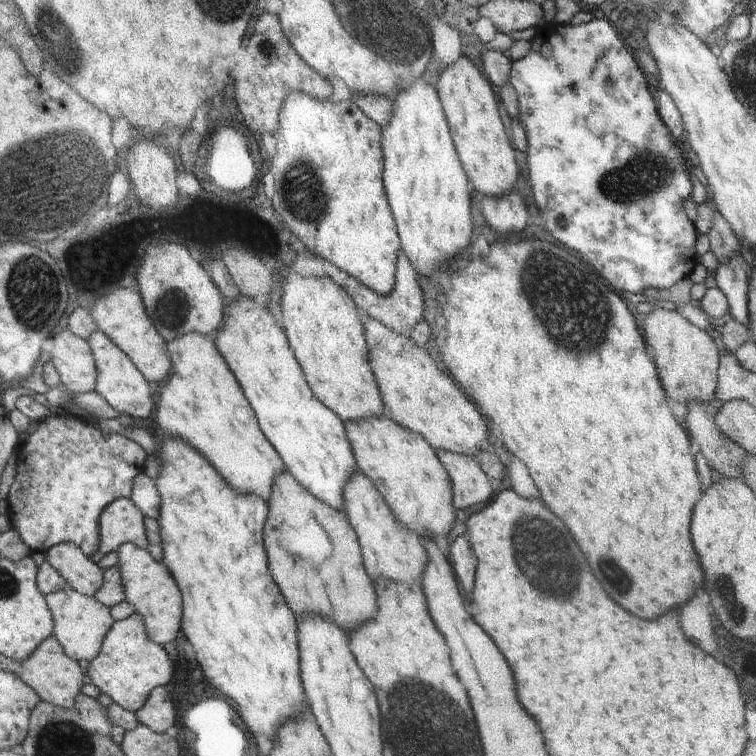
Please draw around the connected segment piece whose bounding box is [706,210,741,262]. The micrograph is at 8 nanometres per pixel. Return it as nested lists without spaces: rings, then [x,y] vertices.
[[[714,210],[710,230],[706,235],[710,240],[711,251],[718,259],[718,262],[726,262],[732,256],[732,252],[736,252],[741,248],[740,244],[738,244],[738,238],[732,233],[728,222],[717,210]]]

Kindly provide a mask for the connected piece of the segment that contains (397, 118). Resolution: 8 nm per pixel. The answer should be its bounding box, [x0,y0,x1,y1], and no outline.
[382,80,472,278]

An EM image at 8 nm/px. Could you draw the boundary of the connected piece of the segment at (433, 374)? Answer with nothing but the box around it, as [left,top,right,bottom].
[366,318,488,457]

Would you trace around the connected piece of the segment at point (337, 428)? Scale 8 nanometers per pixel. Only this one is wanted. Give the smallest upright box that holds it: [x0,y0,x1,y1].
[212,296,359,512]

